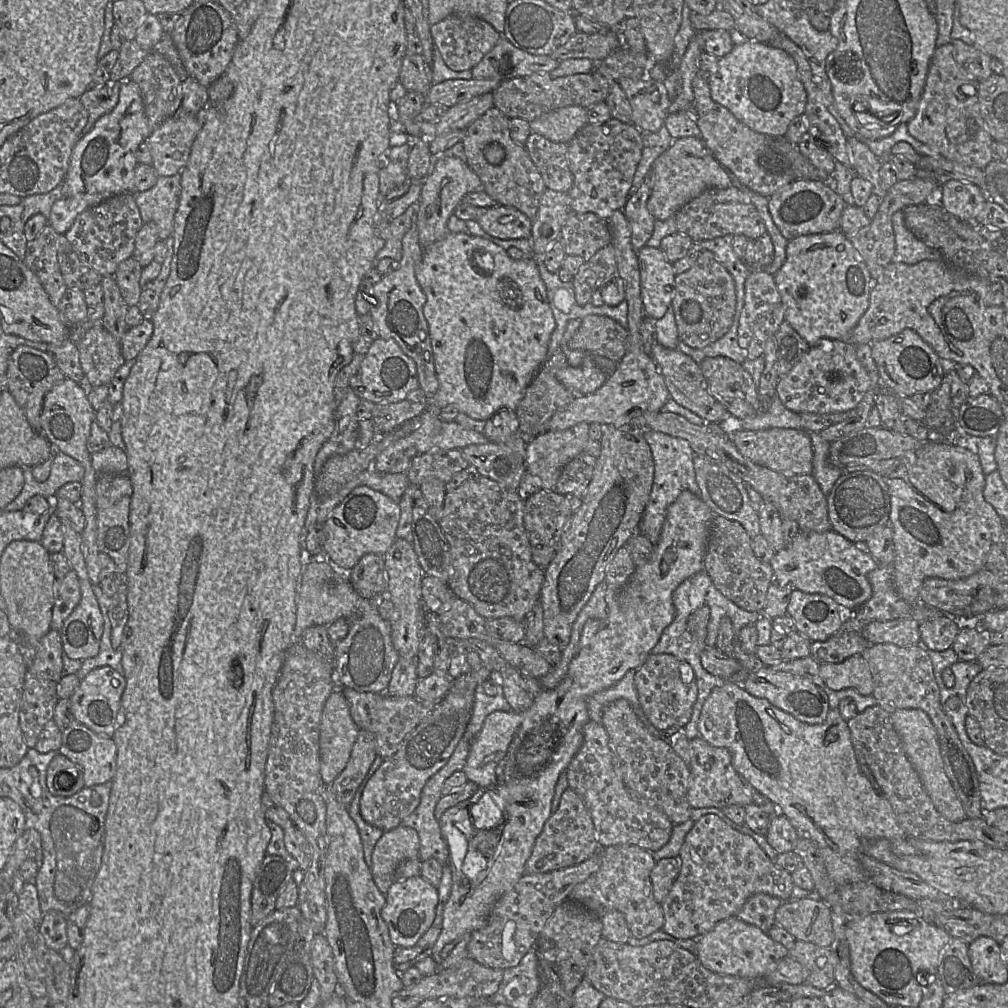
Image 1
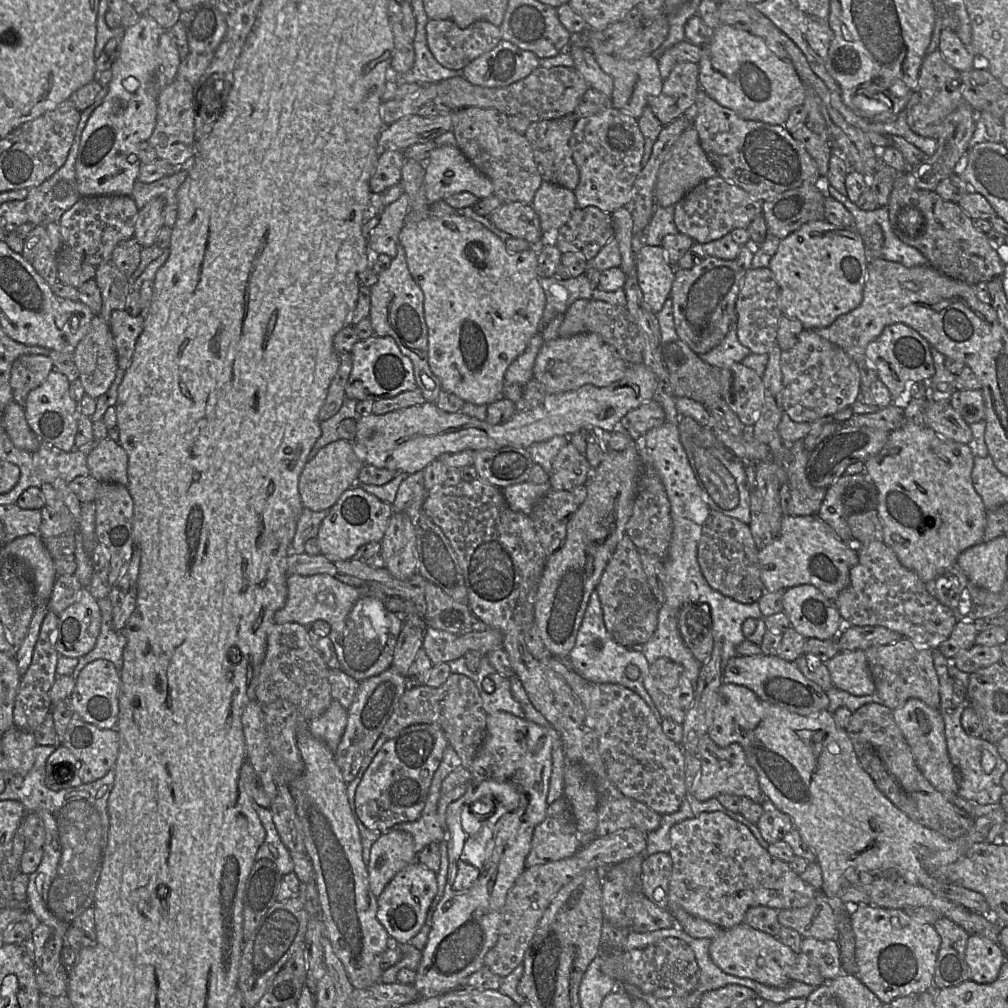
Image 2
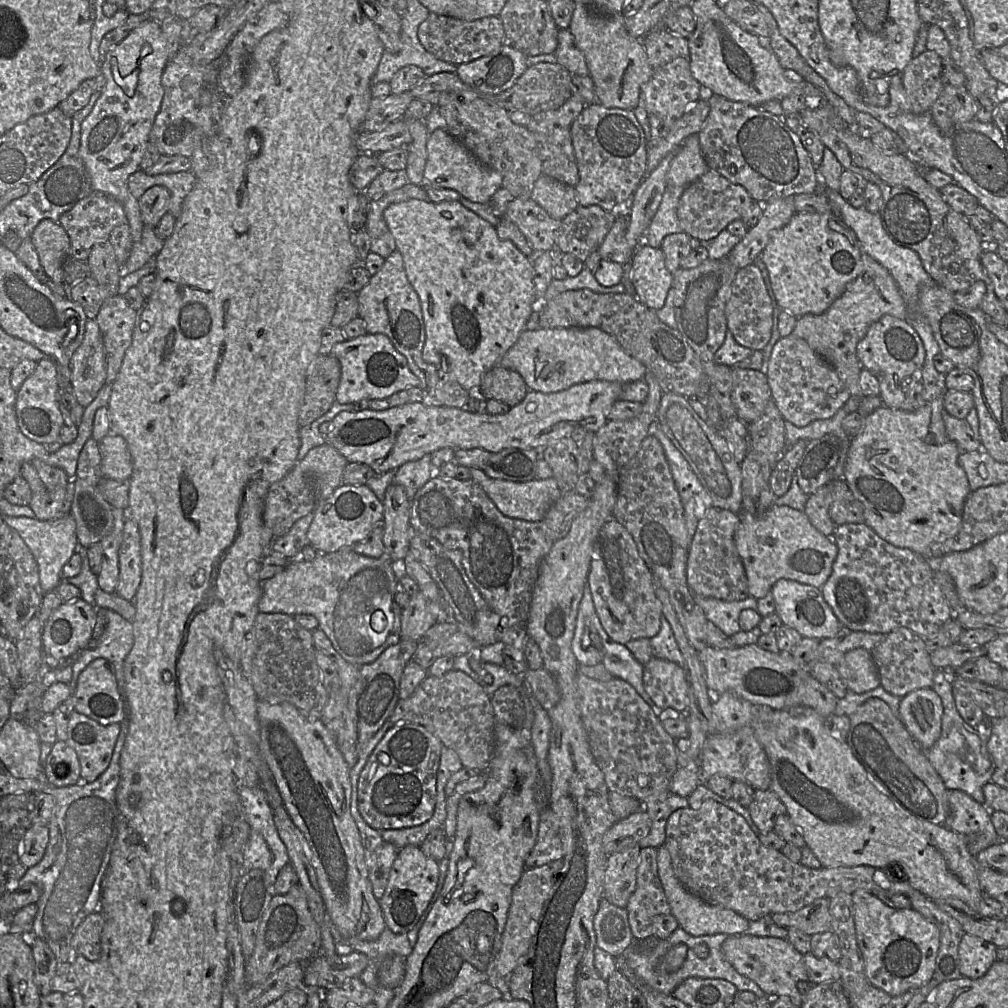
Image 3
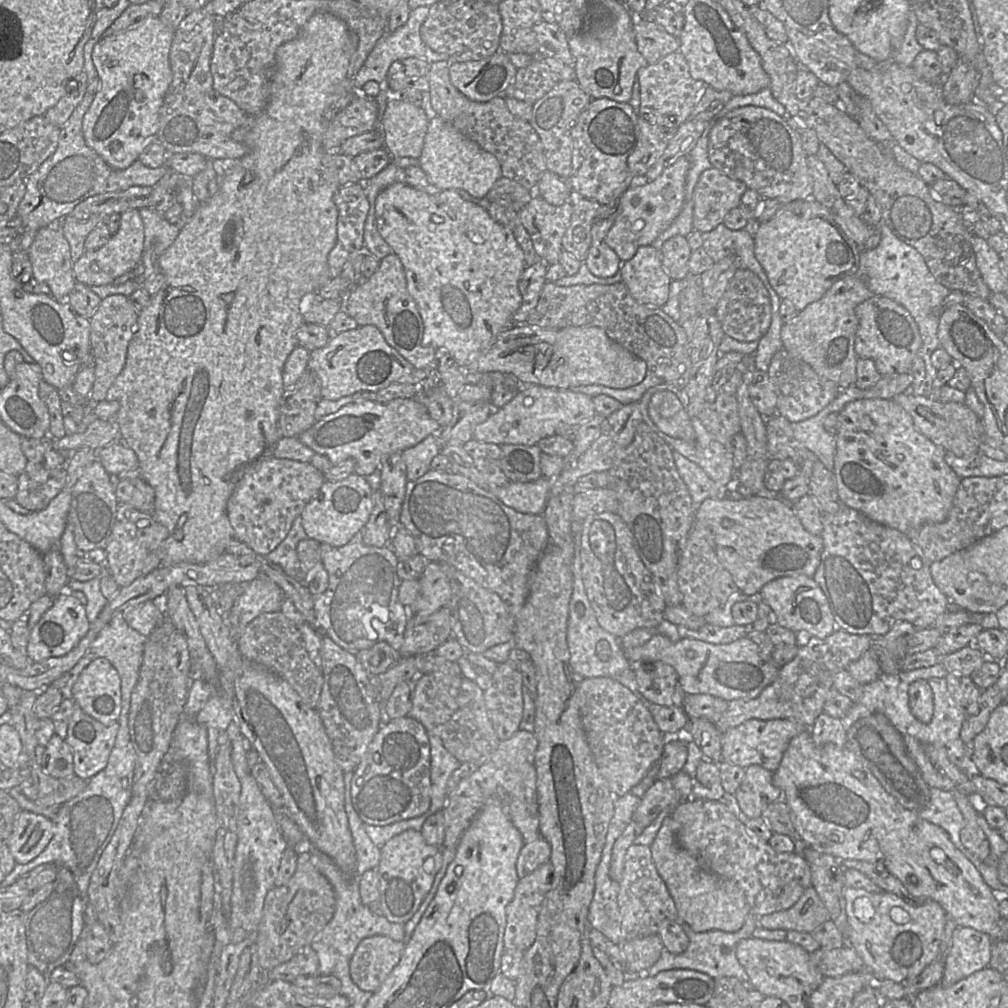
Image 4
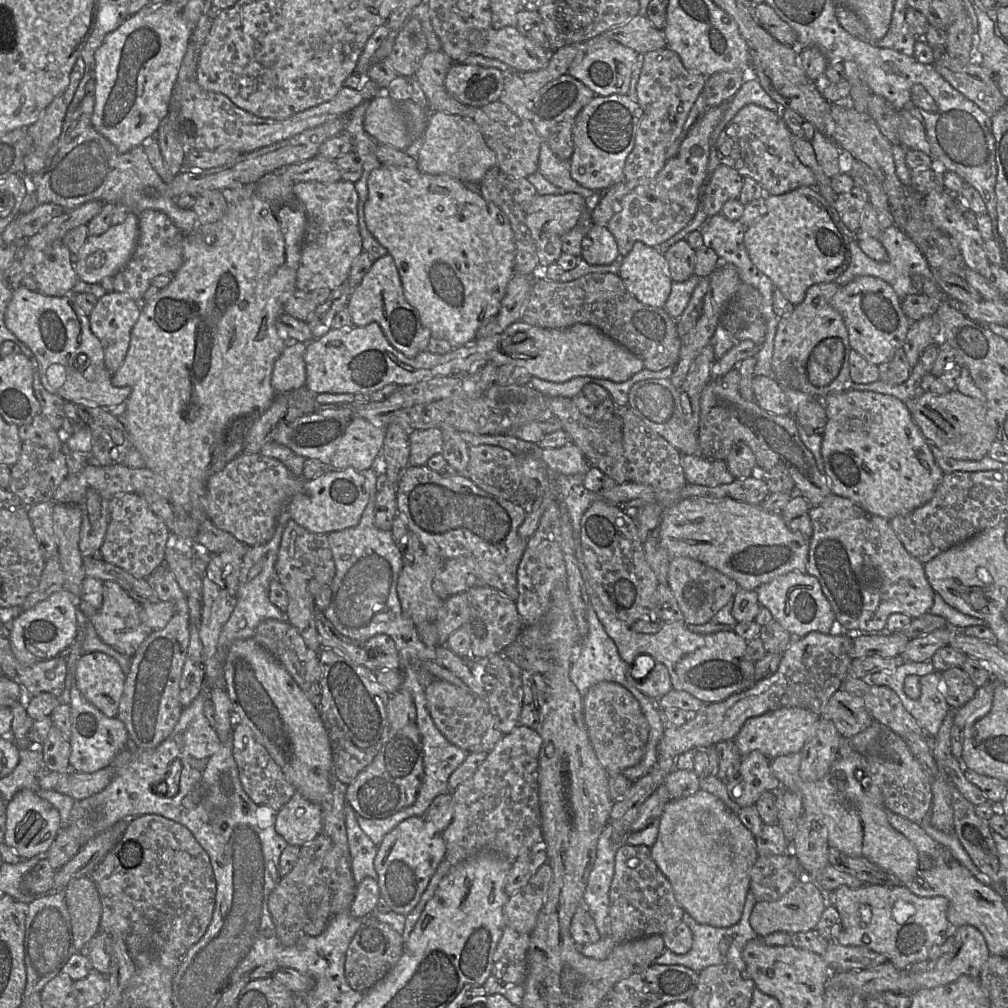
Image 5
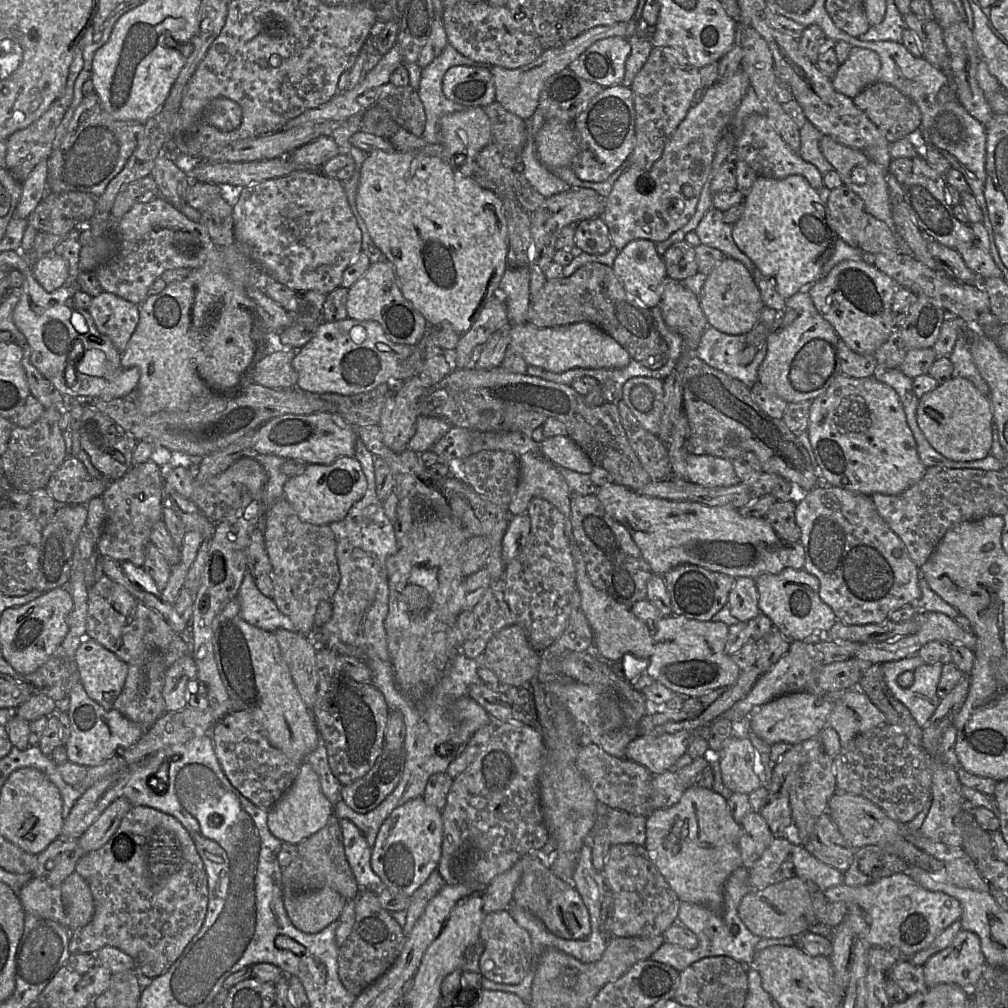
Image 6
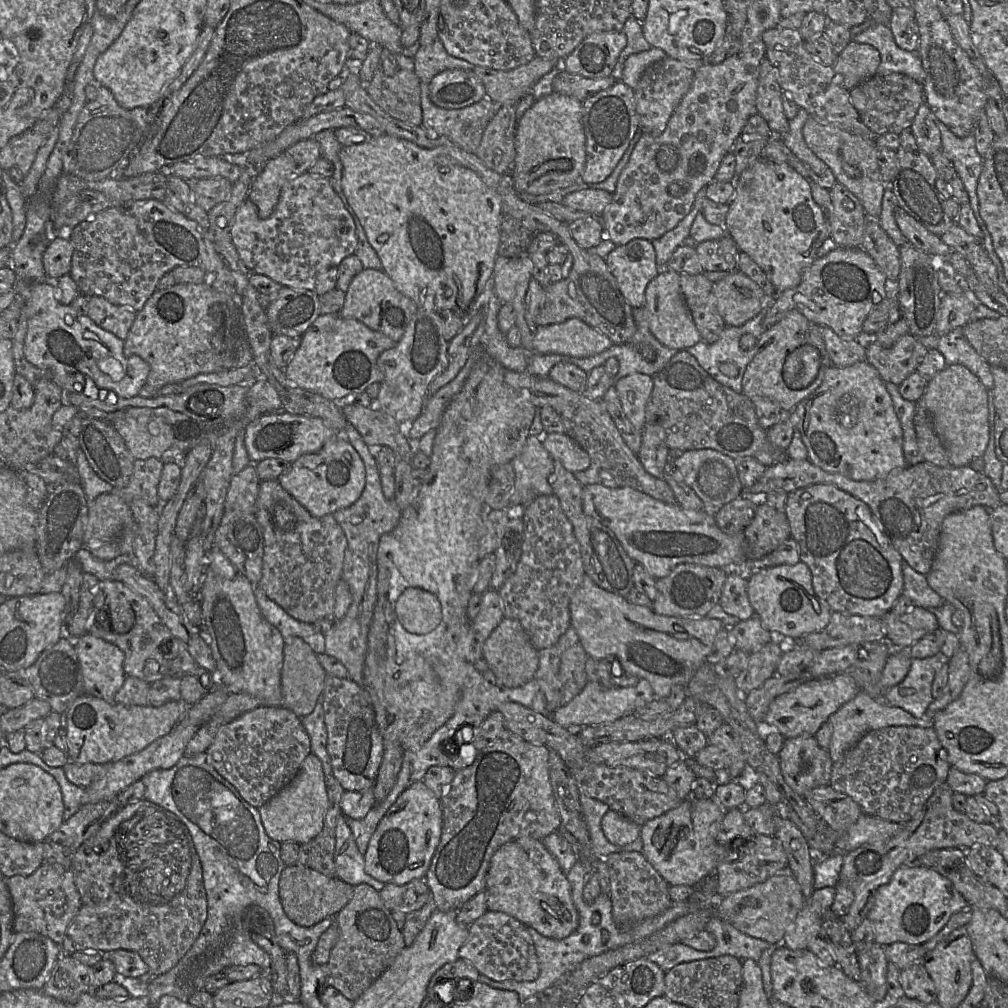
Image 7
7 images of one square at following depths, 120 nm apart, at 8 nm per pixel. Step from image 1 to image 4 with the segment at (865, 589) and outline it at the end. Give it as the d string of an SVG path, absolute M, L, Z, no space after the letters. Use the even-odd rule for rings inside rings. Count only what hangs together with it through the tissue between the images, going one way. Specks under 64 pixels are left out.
M766 491L763 495L748 497L707 498L695 510L695 522L706 523L712 529L718 560L732 575L743 595L755 595L767 583L781 577L799 575L813 577L820 563L823 539L806 531L794 513L792 505L775 494L778 493Z

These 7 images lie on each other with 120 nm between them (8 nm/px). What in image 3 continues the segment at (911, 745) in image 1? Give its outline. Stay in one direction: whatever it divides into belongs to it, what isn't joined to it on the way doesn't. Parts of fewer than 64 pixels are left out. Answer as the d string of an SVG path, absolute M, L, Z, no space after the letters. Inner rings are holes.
M932 688L914 690L899 705L901 721L922 749L932 747L941 736L942 701Z

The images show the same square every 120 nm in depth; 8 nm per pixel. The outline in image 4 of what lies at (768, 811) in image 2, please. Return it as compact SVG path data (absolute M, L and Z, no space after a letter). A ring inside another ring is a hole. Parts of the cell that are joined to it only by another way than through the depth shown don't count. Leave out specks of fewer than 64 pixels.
M759 765L745 768L744 779L734 797L748 818L761 817L769 804L783 799L782 791L772 783L772 775Z

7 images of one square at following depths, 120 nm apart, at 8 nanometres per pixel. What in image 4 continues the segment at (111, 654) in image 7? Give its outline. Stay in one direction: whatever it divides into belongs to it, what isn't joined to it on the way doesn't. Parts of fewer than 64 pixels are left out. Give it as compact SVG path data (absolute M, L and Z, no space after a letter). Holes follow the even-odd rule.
M96 658L81 671L72 695L86 714L101 723L108 725L118 721L122 708L121 681L107 658Z

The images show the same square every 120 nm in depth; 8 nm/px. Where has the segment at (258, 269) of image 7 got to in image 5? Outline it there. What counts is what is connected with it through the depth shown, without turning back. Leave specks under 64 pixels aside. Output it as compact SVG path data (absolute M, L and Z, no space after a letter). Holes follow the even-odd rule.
M343 180L332 183L299 181L292 190L308 220L295 286L305 292L318 288L334 290L347 280L353 261L363 251L355 185Z

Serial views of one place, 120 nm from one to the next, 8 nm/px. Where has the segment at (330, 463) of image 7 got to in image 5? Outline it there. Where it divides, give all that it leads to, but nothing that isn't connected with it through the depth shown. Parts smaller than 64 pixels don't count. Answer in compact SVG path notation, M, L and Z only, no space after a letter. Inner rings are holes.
M348 467L333 469L315 479L306 480L301 490L288 504L291 519L306 530L316 534L326 534L356 526L367 506L369 493L363 474Z

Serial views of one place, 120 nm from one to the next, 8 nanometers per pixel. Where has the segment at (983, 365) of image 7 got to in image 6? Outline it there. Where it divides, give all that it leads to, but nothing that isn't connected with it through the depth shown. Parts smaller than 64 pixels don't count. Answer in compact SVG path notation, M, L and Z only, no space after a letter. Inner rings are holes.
M964 329L957 338L953 351L948 357L953 364L952 377L962 377L971 381L975 387L983 394L989 395L989 387L986 381L981 377L973 357L968 349L967 339Z

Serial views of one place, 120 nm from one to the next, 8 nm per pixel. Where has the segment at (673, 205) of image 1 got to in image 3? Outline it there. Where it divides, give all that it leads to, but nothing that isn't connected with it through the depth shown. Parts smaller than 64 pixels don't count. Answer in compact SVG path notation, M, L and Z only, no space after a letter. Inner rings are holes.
M698 134L684 139L671 161L667 186L687 187L710 169L701 151Z

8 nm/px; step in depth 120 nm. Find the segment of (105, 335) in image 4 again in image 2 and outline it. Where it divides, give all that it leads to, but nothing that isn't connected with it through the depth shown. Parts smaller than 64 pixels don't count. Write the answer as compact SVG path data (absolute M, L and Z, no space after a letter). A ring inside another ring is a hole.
M125 309L115 310L109 326L114 338L118 368L125 371L131 364L136 341L142 333L144 317L132 316Z

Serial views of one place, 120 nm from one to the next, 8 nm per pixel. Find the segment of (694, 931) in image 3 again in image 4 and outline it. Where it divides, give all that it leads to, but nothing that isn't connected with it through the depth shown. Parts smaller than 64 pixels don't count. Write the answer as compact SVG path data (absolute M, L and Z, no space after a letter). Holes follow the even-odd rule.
M671 815L662 822L651 847L652 860L675 903L679 918L695 932L738 932L750 912L744 891L736 882L717 877L684 851L676 839L676 824Z

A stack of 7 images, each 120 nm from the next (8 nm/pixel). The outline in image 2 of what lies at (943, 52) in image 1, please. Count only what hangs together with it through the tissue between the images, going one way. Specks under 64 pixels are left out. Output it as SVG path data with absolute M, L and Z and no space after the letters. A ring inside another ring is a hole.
M939 49L926 55L920 68L918 83L906 107L907 124L916 134L937 140L941 124L962 102L961 72L951 67Z

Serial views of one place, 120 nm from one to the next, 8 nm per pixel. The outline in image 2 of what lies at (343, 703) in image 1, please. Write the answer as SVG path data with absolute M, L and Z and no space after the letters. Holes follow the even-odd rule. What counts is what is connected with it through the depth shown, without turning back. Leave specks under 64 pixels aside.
M333 699L329 708L319 717L309 721L312 735L325 743L333 752L337 749L348 721L348 712L338 700Z

